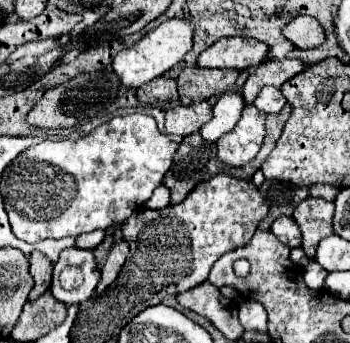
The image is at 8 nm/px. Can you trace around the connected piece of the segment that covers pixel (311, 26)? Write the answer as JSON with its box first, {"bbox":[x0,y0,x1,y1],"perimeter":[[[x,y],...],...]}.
{"bbox":[282,17,324,49],"perimeter":[[[294,17],[282,29],[282,35],[298,49],[318,47],[324,41],[324,29],[314,17]]]}

